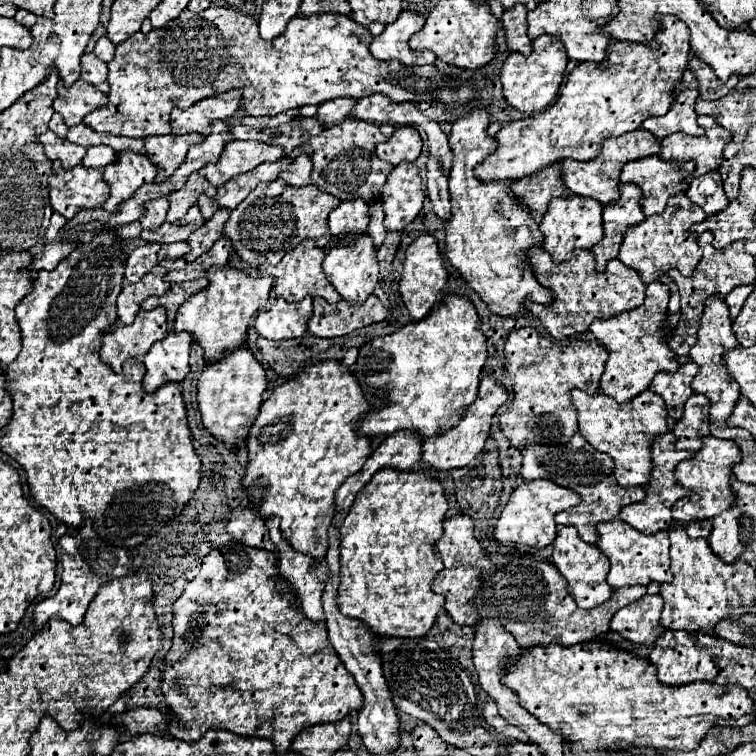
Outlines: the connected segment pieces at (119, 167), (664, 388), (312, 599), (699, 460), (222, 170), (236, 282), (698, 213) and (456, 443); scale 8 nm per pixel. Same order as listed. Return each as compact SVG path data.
M122 150L116 156L116 162L104 168L104 180L110 184L110 198L102 204L102 208L116 210L116 206L128 200L136 188L144 182L152 182L156 178L156 166L150 162L146 154L134 150Z
M696 362L682 364L676 372L658 372L650 384L650 388L660 394L666 402L670 418L678 420L684 414L684 404L692 396L692 378L696 376Z
M266 522L266 526L268 526L270 538L278 550L280 574L296 586L302 612L312 622L324 622L324 610L322 610L320 596L324 590L324 582L328 578L326 562L322 560L318 564L318 568L310 568L312 556L292 554L292 548L288 546L288 542L284 542L284 538L280 538L280 530L276 530L276 522Z
M704 436L700 450L694 452L690 460L682 460L674 468L674 478L682 488L690 490L690 496L680 498L672 506L672 516L678 522L692 522L692 520L704 520L714 518L722 510L726 510L734 502L734 494L730 492L730 472L736 462L740 462L740 448L732 440L720 440L714 436Z
M232 140L224 146L216 164L204 166L206 180L212 186L222 186L236 174L244 174L262 162L274 162L284 156L280 146L262 144L256 140Z
M232 264L212 266L210 270L206 270L204 276L208 278L208 286L204 290L196 292L194 296L190 296L178 308L174 330L190 332L202 346L204 358L208 362L214 362L222 356L222 352L244 344L248 322L256 312L266 308L268 292L270 292L270 286L274 284L274 280L270 276L252 278L244 270L234 268Z
M684 192L670 196L664 214L648 216L648 218L644 218L644 222L630 226L626 230L618 258L626 266L634 268L640 274L640 280L644 284L660 278L670 268L680 270L682 276L690 276L702 258L702 250L700 250L696 238L690 236L690 224L704 220L704 216L706 216L706 212L698 204L694 204Z
M484 376L480 382L480 390L478 390L478 398L474 400L474 404L466 410L466 416L462 418L462 422L448 430L448 434L440 434L440 438L428 438L428 442L424 442L422 446L422 460L438 470L454 470L454 468L464 468L468 466L484 448L486 440L488 440L488 430L492 424L492 416L496 414L496 410L508 400L508 392L502 384L498 384L494 378Z

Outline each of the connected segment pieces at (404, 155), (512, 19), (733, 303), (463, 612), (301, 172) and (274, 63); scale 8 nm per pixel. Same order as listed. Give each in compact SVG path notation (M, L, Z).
M414 126L396 128L392 138L376 146L378 158L394 166L400 162L414 162L420 156L420 150L422 150L422 138Z
M520 4L512 6L510 10L504 10L502 14L502 28L506 32L506 44L510 52L520 52L528 56L532 52L532 42L526 34L526 14L528 10Z
M754 284L750 286L736 286L728 296L726 296L726 304L728 304L728 308L730 308L730 316L732 318L736 318L736 314L740 312L740 308L742 308L742 304L744 304L744 300L748 298L748 294L754 290Z
M454 516L444 522L444 534L436 542L444 568L432 584L434 592L446 598L444 608L456 624L476 626L482 618L500 618L506 620L506 628L512 628L512 634L522 648L544 646L552 640L558 640L562 646L572 646L606 634L610 630L608 618L612 618L620 606L646 594L646 586L626 586L614 590L608 604L582 610L568 594L564 578L554 564L518 552L488 552L474 538L472 530L474 524L470 516Z
M302 154L302 156L298 156L296 160L290 162L288 170L284 170L284 172L280 174L280 178L282 178L286 184L296 186L296 188L308 186L308 184L310 184L310 170L312 170L312 160L310 160L306 154Z
M210 6L206 10L202 10L200 14L194 14L190 12L188 8L180 14L180 18L174 18L168 22L168 26L164 28L154 28L150 34L142 34L142 32L136 32L134 36L130 36L128 40L120 42L116 46L116 56L114 60L108 62L108 84L110 84L110 92L108 92L108 104L106 106L100 106L96 110L92 110L90 114L84 116L84 124L90 126L92 130L96 132L110 132L110 134L116 134L116 136L130 136L130 138L146 138L146 136L152 136L152 134L168 134L170 132L170 112L174 106L190 106L202 98L210 98L210 96L216 96L216 94L222 94L226 90L232 90L232 88L240 88L242 90L242 106L244 110L250 114L250 116L274 116L274 114L280 114L280 112L286 112L290 108L300 108L300 106L306 106L306 104L322 104L322 102L328 102L332 98L340 98L340 96L352 96L352 98L362 98L362 96L370 96L370 94L376 94L376 92L382 92L386 96L390 96L390 100L394 102L422 102L422 100L430 100L430 102L440 102L440 104L466 104L474 98L474 86L466 82L466 78L462 76L444 76L442 72L436 70L436 66L410 66L406 68L406 74L404 74L404 66L400 62L380 62L376 58L372 58L368 46L372 42L372 34L360 26L358 22L354 22L350 16L342 16L342 14L316 14L316 16L294 16L290 22L288 22L288 28L284 34L280 34L278 38L266 42L260 38L258 34L258 22L252 18L252 16L244 16L240 12L232 12L230 8L220 8L220 6Z

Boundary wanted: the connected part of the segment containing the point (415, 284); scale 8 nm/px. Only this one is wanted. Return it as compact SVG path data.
M422 234L406 248L406 260L404 260L404 272L400 280L400 296L414 320L426 318L434 306L440 302L440 292L448 284L448 272L442 260L442 254L438 250L436 238L432 234Z

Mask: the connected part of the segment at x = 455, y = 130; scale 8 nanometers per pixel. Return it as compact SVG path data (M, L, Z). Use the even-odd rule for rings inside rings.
M474 106L468 114L460 116L452 124L450 148L452 148L452 168L448 172L452 216L444 222L446 228L446 258L454 268L460 270L464 280L480 294L488 308L498 316L516 316L524 312L522 302L532 298L532 302L548 304L552 292L542 288L530 264L520 256L532 244L542 244L542 234L530 208L514 196L514 180L484 182L474 176L474 168L484 162L494 150L496 140L488 136L486 128L490 124L490 114L484 106Z

